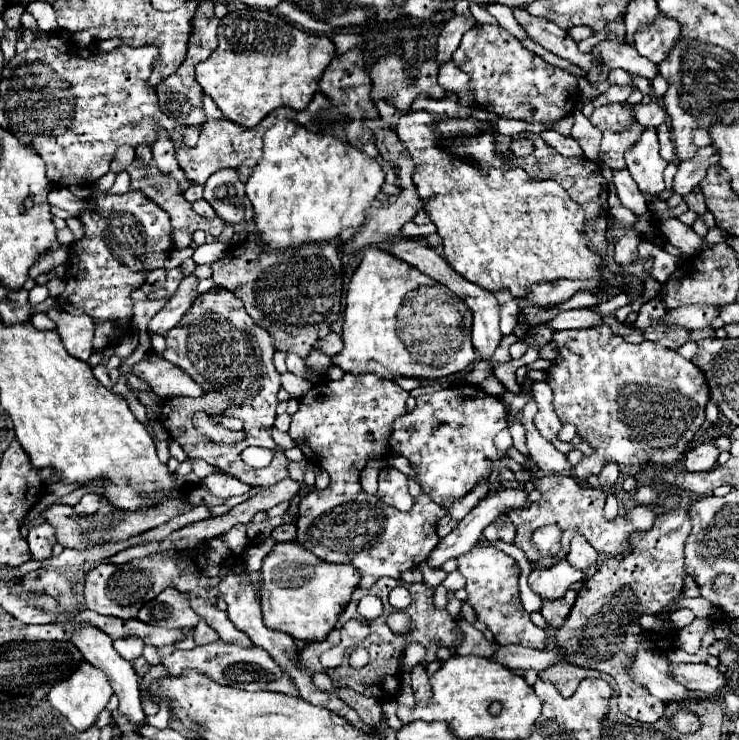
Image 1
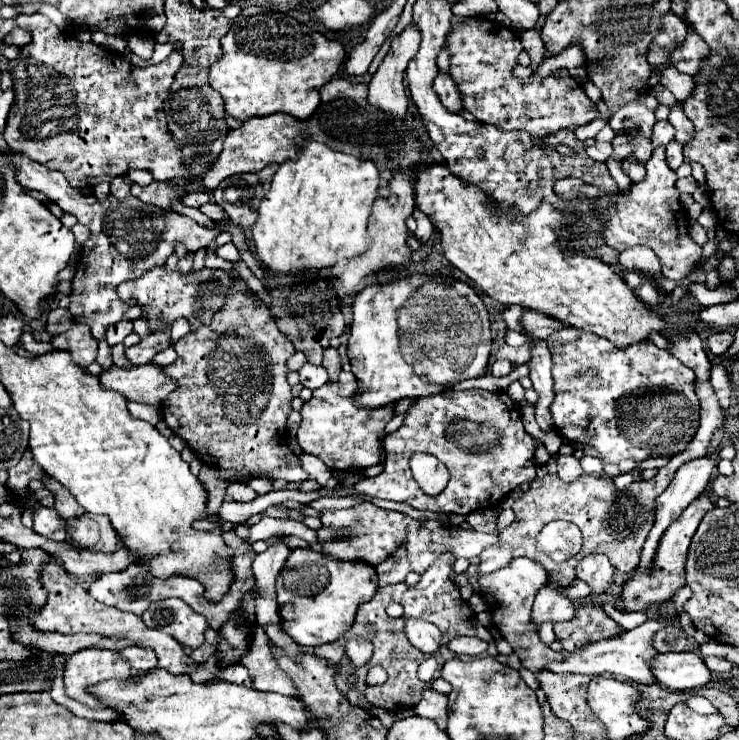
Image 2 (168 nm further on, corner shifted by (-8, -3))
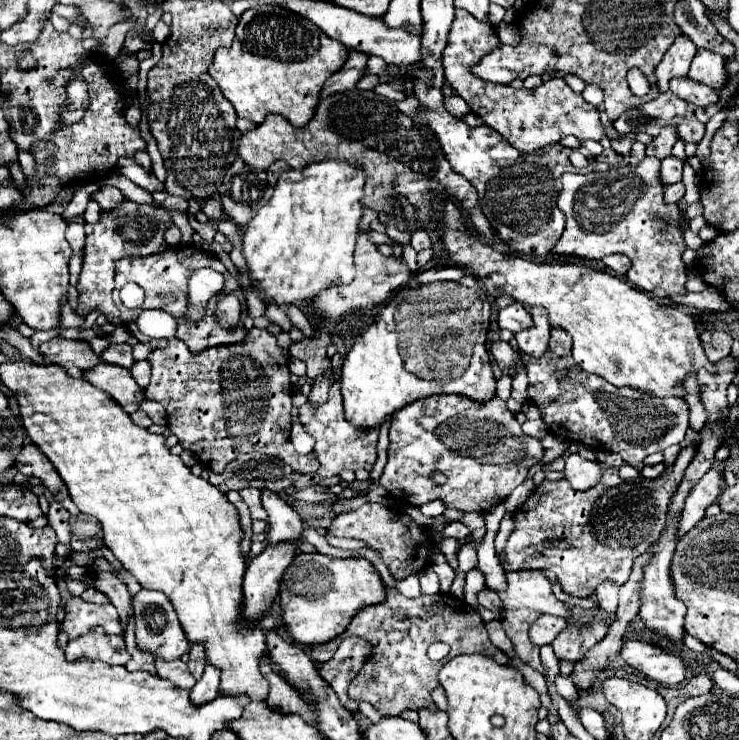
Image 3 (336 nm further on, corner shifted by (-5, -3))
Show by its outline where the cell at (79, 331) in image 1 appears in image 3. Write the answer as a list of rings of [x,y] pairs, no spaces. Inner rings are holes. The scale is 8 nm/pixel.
[[[52,338],[50,342],[44,342],[40,346],[40,354],[62,368],[78,366],[82,370],[88,370],[100,362],[100,356],[94,354],[90,344],[86,340],[66,340],[66,338]]]

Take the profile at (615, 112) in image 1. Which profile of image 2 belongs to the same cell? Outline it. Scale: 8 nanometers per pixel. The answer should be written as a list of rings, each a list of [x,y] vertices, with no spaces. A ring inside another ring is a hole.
[[[643,94],[639,100],[629,102],[621,110],[617,110],[609,120],[609,126],[619,134],[651,138],[651,130],[657,122],[655,118],[657,106],[659,100],[653,94]]]

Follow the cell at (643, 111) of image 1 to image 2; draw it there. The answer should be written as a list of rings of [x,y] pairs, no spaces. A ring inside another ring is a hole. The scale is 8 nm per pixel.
[[[665,120],[665,122],[657,122],[657,124],[655,124],[655,128],[653,128],[653,138],[651,138],[653,148],[667,146],[673,138],[675,138],[675,128],[673,128],[667,120]]]

